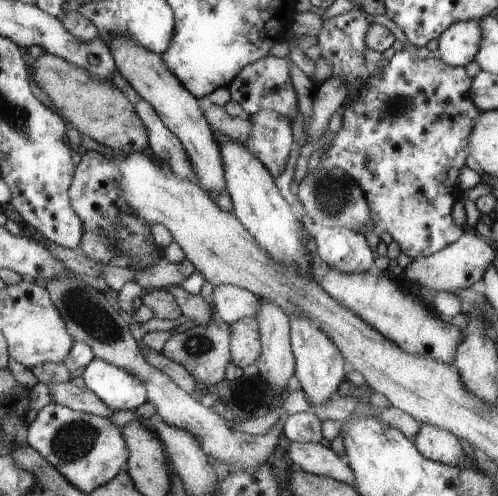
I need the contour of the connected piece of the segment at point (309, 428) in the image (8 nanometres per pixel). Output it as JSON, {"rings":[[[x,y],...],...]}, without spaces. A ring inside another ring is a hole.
{"rings":[[[310,411],[288,416],[283,426],[284,441],[292,443],[320,443],[322,421]]]}

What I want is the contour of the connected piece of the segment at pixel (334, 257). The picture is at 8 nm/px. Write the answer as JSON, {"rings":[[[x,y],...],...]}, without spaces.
{"rings":[[[319,226],[315,228],[313,239],[321,259],[325,263],[336,267],[339,271],[356,274],[364,272],[364,270],[370,271],[374,266],[376,256],[372,252],[373,248],[368,246],[369,241],[364,235],[356,234],[356,231],[350,228]]]}

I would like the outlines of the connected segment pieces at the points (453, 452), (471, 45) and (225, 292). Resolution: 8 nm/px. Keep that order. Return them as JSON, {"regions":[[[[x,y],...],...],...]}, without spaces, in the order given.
{"regions":[[[[422,423],[419,434],[413,440],[416,448],[433,461],[455,465],[465,457],[457,436],[438,425]]],[[[480,19],[456,21],[438,37],[437,57],[453,67],[465,67],[475,60],[482,42]]],[[[232,285],[214,286],[212,303],[216,307],[214,316],[234,324],[240,319],[254,317],[259,308],[255,293]]]]}

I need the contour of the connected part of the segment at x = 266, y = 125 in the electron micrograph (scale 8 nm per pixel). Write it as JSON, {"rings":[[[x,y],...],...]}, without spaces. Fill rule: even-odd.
{"rings":[[[258,111],[248,118],[252,123],[251,135],[244,144],[273,175],[280,175],[288,161],[290,146],[293,146],[292,123],[274,111]]]}

